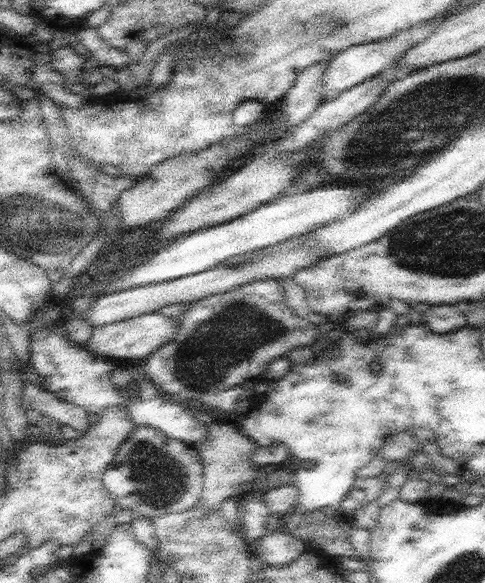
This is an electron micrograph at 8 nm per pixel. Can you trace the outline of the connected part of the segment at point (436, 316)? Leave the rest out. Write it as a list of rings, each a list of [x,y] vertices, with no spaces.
[[[463,304],[429,306],[424,313],[424,323],[435,333],[451,333],[468,325]]]

